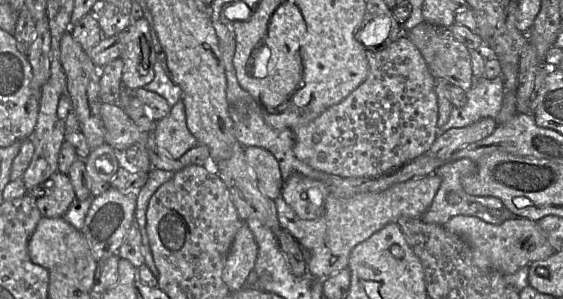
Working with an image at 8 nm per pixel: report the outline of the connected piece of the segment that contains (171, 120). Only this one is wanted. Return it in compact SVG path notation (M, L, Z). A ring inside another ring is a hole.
M182 99L171 107L166 117L156 122L151 134L159 150L164 150L174 160L179 160L182 155L198 144L187 127Z

